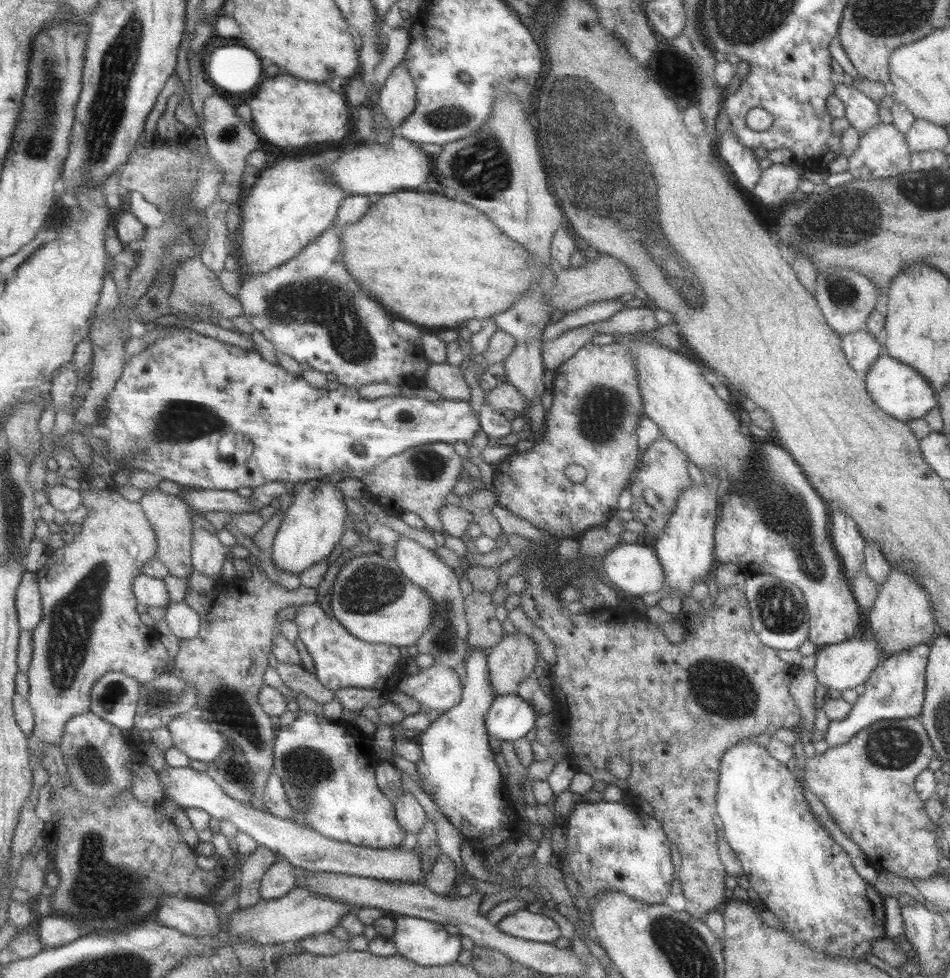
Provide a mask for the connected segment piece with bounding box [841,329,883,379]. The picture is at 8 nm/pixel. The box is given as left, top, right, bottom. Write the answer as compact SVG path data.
M860 329L841 337L841 345L850 366L864 379L870 365L880 356L878 350L883 344Z

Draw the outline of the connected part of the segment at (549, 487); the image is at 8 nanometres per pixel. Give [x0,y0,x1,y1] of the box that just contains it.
[494,340,644,538]

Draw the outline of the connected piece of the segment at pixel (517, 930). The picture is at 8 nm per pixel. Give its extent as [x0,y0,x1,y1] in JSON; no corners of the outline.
[499,910,562,943]

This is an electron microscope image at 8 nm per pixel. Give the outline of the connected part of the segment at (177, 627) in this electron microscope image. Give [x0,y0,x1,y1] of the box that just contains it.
[166,600,201,640]

